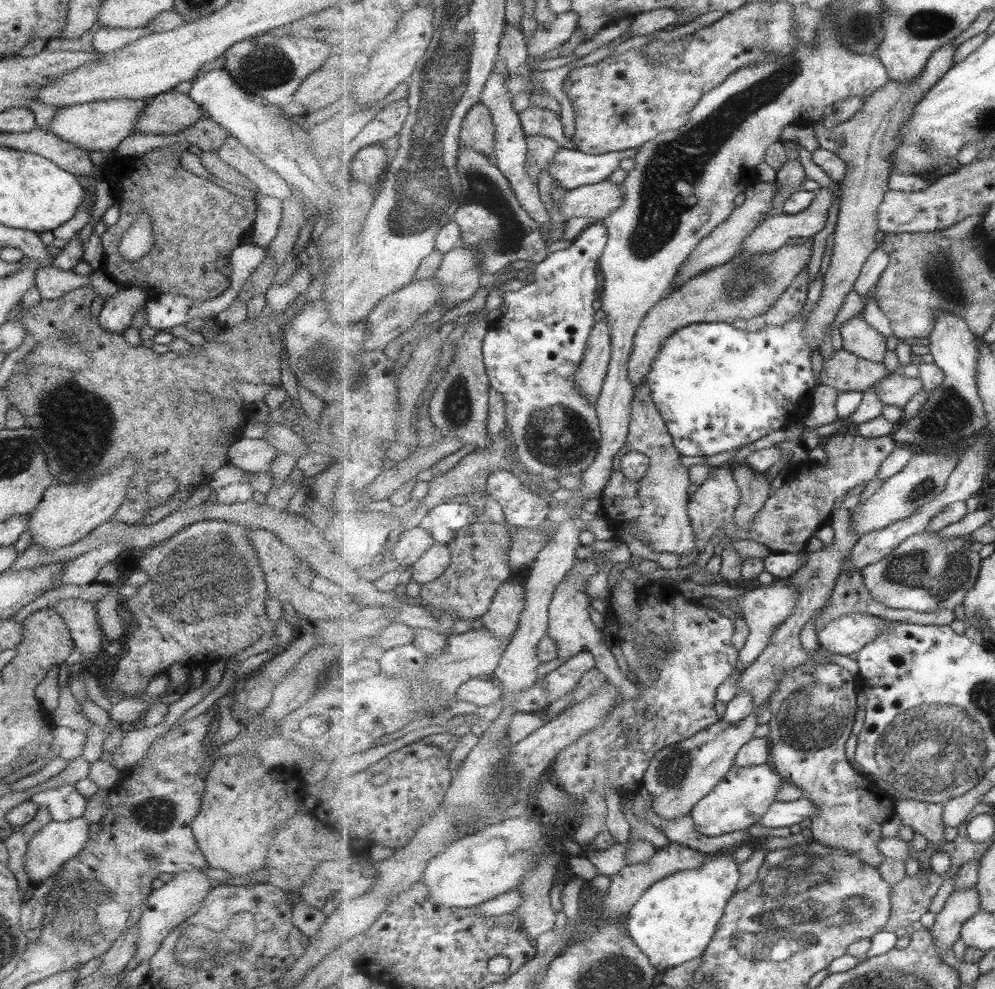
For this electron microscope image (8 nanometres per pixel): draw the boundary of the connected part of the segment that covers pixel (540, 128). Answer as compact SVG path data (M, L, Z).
M530 106L521 112L524 130L528 135L546 135L556 140L561 148L577 150L579 147L566 137L564 124L556 112L542 107Z

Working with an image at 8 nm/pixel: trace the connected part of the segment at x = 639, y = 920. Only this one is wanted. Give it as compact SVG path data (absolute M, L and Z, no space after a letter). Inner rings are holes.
M735 851L709 858L702 868L680 871L664 878L632 908L628 922L629 935L662 972L696 961L709 950L732 898L739 892L741 865Z

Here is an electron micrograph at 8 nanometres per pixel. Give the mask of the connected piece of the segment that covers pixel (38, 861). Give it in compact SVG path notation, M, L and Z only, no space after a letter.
M79 817L62 824L52 821L46 824L29 842L25 853L25 874L31 885L45 882L49 877L60 872L61 867L75 858L89 840L90 824L84 817Z

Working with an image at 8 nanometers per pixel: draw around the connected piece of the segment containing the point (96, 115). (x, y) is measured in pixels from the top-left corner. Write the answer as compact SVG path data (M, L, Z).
M114 98L60 107L50 121L49 133L78 148L107 153L116 149L124 138L131 135L144 107L146 107L146 99L128 98Z

